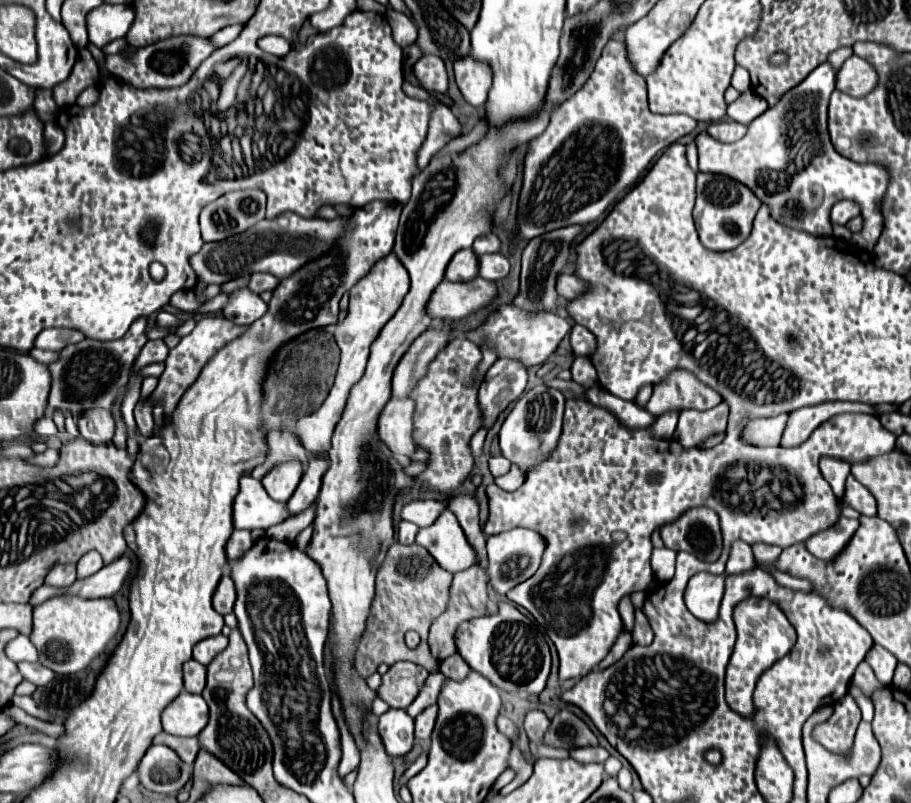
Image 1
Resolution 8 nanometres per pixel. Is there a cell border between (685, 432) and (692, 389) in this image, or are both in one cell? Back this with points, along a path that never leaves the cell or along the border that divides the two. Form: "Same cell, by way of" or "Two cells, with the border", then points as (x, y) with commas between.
Two cells, with the border (679, 413), (686, 411), (688, 409), (694, 409), (697, 411), (711, 410), (712, 408), (714, 408), (714, 406), (721, 404), (723, 401)

